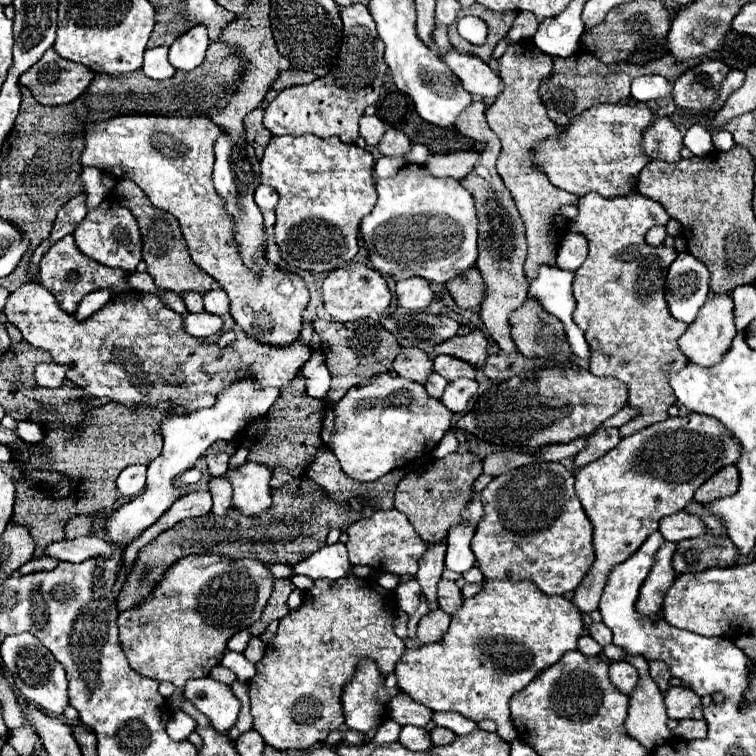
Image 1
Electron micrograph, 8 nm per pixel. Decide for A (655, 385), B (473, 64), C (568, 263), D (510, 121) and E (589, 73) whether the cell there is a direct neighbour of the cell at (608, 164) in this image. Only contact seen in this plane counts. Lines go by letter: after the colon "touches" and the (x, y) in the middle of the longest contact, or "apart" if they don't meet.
A: touches (607, 197)
B: apart
C: apart
D: touches (543, 171)
E: touches (587, 109)

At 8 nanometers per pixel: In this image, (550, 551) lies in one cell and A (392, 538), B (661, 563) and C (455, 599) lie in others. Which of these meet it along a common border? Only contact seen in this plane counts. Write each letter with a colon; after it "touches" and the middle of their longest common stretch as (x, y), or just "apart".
A: apart
B: apart
C: apart

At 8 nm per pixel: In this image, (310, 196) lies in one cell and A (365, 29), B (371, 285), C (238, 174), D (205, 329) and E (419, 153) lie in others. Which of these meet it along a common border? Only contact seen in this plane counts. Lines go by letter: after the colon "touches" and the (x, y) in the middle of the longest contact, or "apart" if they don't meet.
A: touches (315, 135)
B: touches (337, 268)
C: touches (260, 171)
D: apart
E: apart

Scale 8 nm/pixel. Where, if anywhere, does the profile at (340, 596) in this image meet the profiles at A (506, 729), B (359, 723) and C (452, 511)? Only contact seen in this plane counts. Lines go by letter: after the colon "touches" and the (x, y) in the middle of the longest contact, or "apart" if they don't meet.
A: touches (398, 659)
B: touches (351, 678)
C: apart

